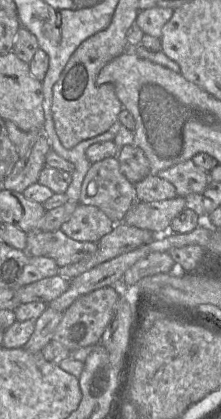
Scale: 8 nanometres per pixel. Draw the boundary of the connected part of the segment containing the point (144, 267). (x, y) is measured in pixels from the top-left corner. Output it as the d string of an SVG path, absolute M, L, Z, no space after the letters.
M151 252L124 273L120 285L130 290L143 278L174 272L176 272L176 263L168 252Z

